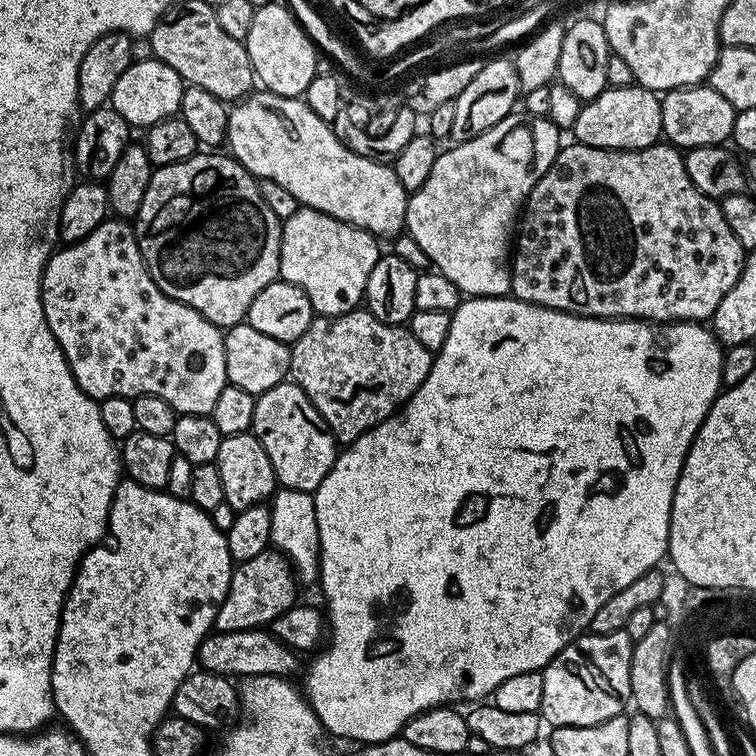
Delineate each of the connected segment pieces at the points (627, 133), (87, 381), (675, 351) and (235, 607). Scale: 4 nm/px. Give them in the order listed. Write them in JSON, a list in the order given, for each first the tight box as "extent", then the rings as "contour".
[{"extent":[574,83,664,148],"contour":[[[635,83],[625,88],[607,87],[602,94],[598,94],[598,98],[587,101],[581,107],[574,129],[575,139],[591,148],[649,148],[661,139],[664,131],[660,102],[661,97],[657,93]]]},{"extent":[40,218,229,416],"contour":[[[109,218],[103,220],[97,228],[90,230],[90,234],[86,234],[86,238],[73,244],[64,244],[57,252],[55,249],[49,255],[48,263],[44,266],[44,277],[40,289],[42,290],[42,310],[46,314],[46,322],[58,342],[78,386],[87,396],[91,396],[93,400],[99,402],[115,396],[135,398],[142,394],[154,394],[166,402],[170,402],[170,406],[174,406],[174,410],[179,415],[211,416],[214,402],[218,402],[218,394],[222,394],[222,390],[229,384],[226,374],[224,332],[218,326],[214,326],[214,322],[202,318],[202,314],[198,314],[198,310],[194,310],[190,306],[162,294],[162,290],[158,290],[154,278],[150,278],[148,267],[140,253],[140,247],[136,241],[136,229],[127,219]]]},{"extent":[302,295,725,745],"contour":[[[507,295],[507,296],[474,296],[474,297],[471,297],[471,298],[464,298],[464,299],[461,299],[461,302],[460,302],[460,304],[459,304],[459,305],[458,305],[458,306],[457,306],[457,308],[456,308],[456,311],[455,311],[455,312],[453,312],[453,313],[452,313],[452,321],[451,321],[451,322],[450,322],[450,334],[446,334],[446,342],[442,342],[442,350],[441,350],[441,351],[440,351],[440,352],[437,352],[437,353],[435,353],[435,355],[433,355],[433,358],[432,358],[432,365],[431,365],[431,366],[430,366],[430,370],[429,370],[429,371],[428,371],[428,373],[427,373],[427,374],[426,374],[426,378],[425,378],[425,379],[424,379],[424,381],[423,381],[423,382],[422,382],[422,386],[418,386],[418,390],[417,390],[417,391],[416,391],[416,393],[415,393],[415,394],[414,394],[414,395],[413,395],[413,396],[412,396],[412,397],[411,397],[411,398],[410,398],[410,399],[408,399],[408,401],[407,401],[407,402],[406,402],[406,403],[405,403],[405,404],[401,404],[401,405],[400,405],[400,407],[399,407],[399,409],[398,409],[398,411],[397,411],[397,412],[396,412],[396,413],[395,413],[395,414],[393,414],[393,415],[390,415],[390,416],[387,416],[387,417],[386,417],[386,419],[385,419],[385,420],[384,420],[384,421],[383,421],[383,422],[382,422],[382,423],[381,423],[381,424],[379,424],[379,425],[378,425],[378,426],[374,426],[374,427],[373,427],[373,428],[372,428],[372,429],[370,429],[370,430],[369,430],[369,431],[368,431],[368,432],[364,432],[364,433],[362,433],[362,435],[360,435],[360,437],[359,437],[359,438],[358,438],[358,439],[356,439],[356,441],[354,441],[354,443],[352,443],[352,444],[350,444],[350,445],[347,445],[347,447],[345,447],[345,448],[344,448],[344,449],[343,449],[343,451],[341,451],[341,452],[340,452],[340,453],[339,453],[339,455],[337,455],[337,457],[336,457],[336,461],[335,461],[335,462],[334,462],[334,466],[333,466],[333,467],[332,467],[332,469],[331,469],[331,470],[330,470],[330,474],[326,474],[326,478],[322,478],[322,482],[321,482],[321,483],[320,483],[320,485],[318,485],[318,486],[317,486],[317,487],[316,487],[316,490],[315,490],[315,493],[314,493],[314,499],[315,499],[315,501],[316,501],[316,517],[317,517],[317,518],[318,518],[318,534],[319,534],[319,535],[320,535],[320,575],[319,575],[319,577],[318,577],[318,588],[321,588],[321,590],[322,590],[322,591],[324,591],[324,600],[325,600],[325,602],[326,602],[326,603],[328,603],[328,608],[327,608],[327,607],[326,607],[326,624],[327,624],[327,627],[328,627],[328,628],[329,628],[329,629],[330,629],[330,639],[329,639],[329,640],[328,640],[328,641],[327,641],[327,643],[325,643],[325,644],[324,644],[324,645],[323,645],[323,648],[322,648],[322,650],[320,650],[320,651],[317,651],[317,652],[316,652],[316,653],[315,653],[315,655],[313,655],[313,656],[312,656],[312,657],[311,657],[311,659],[312,659],[312,658],[313,658],[313,660],[312,660],[312,665],[310,665],[310,666],[309,666],[309,668],[308,668],[308,673],[306,673],[306,674],[305,674],[305,676],[304,676],[304,684],[303,684],[303,683],[302,683],[302,692],[303,692],[303,695],[304,695],[304,696],[305,696],[305,697],[306,697],[306,699],[307,699],[307,701],[308,701],[308,704],[309,704],[309,706],[311,706],[311,707],[312,707],[312,709],[313,709],[313,710],[314,710],[314,714],[315,714],[315,715],[316,715],[316,717],[317,717],[317,718],[319,718],[319,720],[320,720],[320,727],[321,727],[321,729],[323,729],[323,731],[324,731],[324,732],[325,732],[325,733],[328,733],[328,732],[333,732],[333,734],[334,734],[334,735],[336,735],[336,736],[341,736],[341,738],[342,738],[342,739],[344,739],[344,740],[356,740],[356,741],[352,741],[352,742],[359,742],[359,743],[360,743],[360,744],[361,744],[361,745],[366,745],[366,744],[380,744],[380,743],[381,743],[381,742],[382,742],[382,741],[383,741],[383,740],[390,740],[390,739],[393,739],[393,738],[396,738],[396,737],[399,737],[399,736],[400,736],[400,735],[401,735],[401,733],[403,733],[403,730],[404,730],[404,727],[405,727],[405,726],[406,726],[406,722],[410,722],[410,718],[414,718],[414,717],[415,717],[415,716],[417,716],[417,715],[418,715],[418,714],[419,714],[419,712],[425,712],[425,711],[426,711],[426,710],[430,710],[430,709],[431,709],[431,708],[443,708],[443,707],[445,707],[445,706],[456,706],[456,705],[459,705],[459,703],[458,703],[458,702],[459,702],[459,700],[472,700],[472,701],[468,701],[468,702],[480,702],[480,701],[483,701],[483,700],[484,700],[484,699],[485,699],[485,698],[488,698],[488,697],[491,697],[491,695],[492,695],[492,693],[493,693],[493,692],[495,692],[495,691],[496,691],[496,688],[497,688],[497,687],[498,687],[498,686],[502,686],[502,682],[506,682],[506,678],[514,678],[514,674],[526,674],[526,673],[527,673],[527,672],[539,672],[539,671],[541,671],[541,670],[543,670],[543,669],[544,669],[544,668],[545,668],[545,666],[547,666],[547,665],[548,665],[548,664],[549,664],[549,663],[550,663],[550,662],[551,662],[551,660],[553,660],[553,659],[554,659],[554,657],[555,657],[555,656],[556,656],[556,655],[558,655],[558,654],[559,654],[559,652],[561,652],[561,650],[562,650],[562,649],[563,649],[563,648],[564,648],[564,645],[565,645],[565,644],[567,644],[567,643],[568,643],[568,641],[569,641],[569,640],[574,640],[574,639],[576,639],[576,637],[577,637],[577,636],[579,636],[579,635],[581,635],[581,633],[583,633],[583,632],[584,632],[584,631],[585,631],[585,629],[587,629],[587,628],[588,628],[588,627],[589,627],[589,625],[591,625],[591,623],[592,623],[592,619],[593,619],[593,618],[594,618],[594,614],[598,614],[598,610],[602,610],[602,605],[603,605],[603,604],[605,604],[605,602],[606,602],[606,598],[614,598],[614,594],[618,594],[618,590],[626,590],[626,586],[630,586],[630,582],[634,582],[634,578],[642,578],[642,574],[646,574],[646,573],[647,573],[647,572],[651,572],[651,571],[653,571],[653,569],[655,569],[655,568],[656,568],[656,567],[657,567],[657,565],[659,565],[659,564],[656,564],[656,563],[658,563],[658,562],[659,562],[659,560],[660,560],[660,559],[661,559],[661,560],[662,560],[662,561],[663,561],[663,560],[664,560],[664,559],[665,559],[665,556],[666,556],[666,553],[667,553],[667,551],[668,551],[668,531],[669,531],[669,530],[670,530],[670,522],[671,522],[671,521],[672,521],[672,499],[673,499],[673,498],[674,498],[674,490],[675,490],[675,489],[676,489],[676,483],[677,483],[677,482],[678,482],[678,478],[679,478],[679,477],[680,477],[680,471],[681,471],[681,470],[682,470],[682,466],[683,466],[683,465],[684,465],[684,459],[685,459],[685,458],[686,458],[686,454],[687,454],[687,453],[688,453],[688,451],[689,451],[689,450],[690,450],[690,446],[691,446],[691,445],[692,445],[692,440],[693,440],[693,438],[694,438],[694,437],[695,437],[695,436],[696,436],[696,435],[697,435],[697,434],[698,434],[698,430],[699,430],[699,429],[700,429],[700,427],[701,427],[701,426],[702,426],[702,422],[703,422],[703,421],[704,421],[704,419],[705,419],[705,418],[706,418],[706,414],[707,414],[707,413],[708,413],[708,411],[709,411],[709,410],[710,410],[710,406],[711,406],[711,405],[712,405],[712,404],[713,404],[713,402],[715,402],[715,401],[716,401],[716,398],[717,398],[717,396],[719,396],[719,395],[720,395],[720,393],[721,393],[721,391],[722,391],[722,362],[723,362],[723,361],[724,361],[724,354],[725,354],[725,349],[724,349],[724,348],[723,348],[723,347],[722,347],[722,345],[721,345],[721,343],[720,343],[720,341],[719,341],[719,340],[717,340],[717,338],[716,338],[716,336],[715,336],[715,335],[714,335],[714,334],[713,334],[713,333],[712,333],[712,330],[711,330],[711,327],[708,327],[708,326],[705,326],[705,325],[704,325],[704,324],[703,324],[703,323],[700,323],[700,322],[677,322],[677,323],[675,323],[675,324],[654,324],[654,323],[649,323],[649,321],[646,321],[646,320],[603,320],[603,319],[602,319],[602,318],[598,318],[598,317],[597,317],[597,316],[576,316],[576,315],[574,315],[574,314],[573,314],[573,313],[572,313],[572,312],[559,312],[559,311],[558,311],[558,310],[554,310],[554,309],[553,309],[553,308],[547,308],[547,307],[546,307],[546,306],[538,306],[538,305],[537,305],[537,304],[531,304],[531,303],[530,303],[530,302],[522,302],[522,301],[521,301],[521,300],[518,300],[518,299],[515,299],[515,298],[513,298],[513,297],[512,297],[512,296],[511,296],[511,295]]]},{"extent":[215,550,298,632],"contour":[[[269,550],[236,564],[232,569],[230,590],[216,615],[215,631],[233,632],[271,625],[278,614],[290,610],[297,603],[296,584],[298,577],[292,571],[292,563],[282,552]]]}]

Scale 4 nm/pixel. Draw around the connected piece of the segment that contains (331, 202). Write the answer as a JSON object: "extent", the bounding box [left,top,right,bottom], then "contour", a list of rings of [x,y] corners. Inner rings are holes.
{"extent":[227,90,409,238],"contour":[[[256,90],[244,97],[229,111],[227,151],[233,160],[260,180],[279,182],[301,206],[324,212],[356,228],[364,228],[377,238],[392,238],[405,227],[408,219],[409,193],[398,182],[395,167],[380,160],[371,160],[352,151],[345,141],[336,137],[329,121],[318,118],[303,99],[294,96],[279,96],[267,90]]]}

